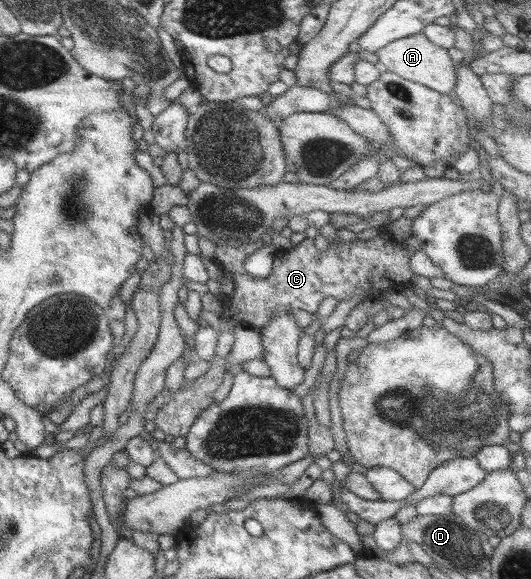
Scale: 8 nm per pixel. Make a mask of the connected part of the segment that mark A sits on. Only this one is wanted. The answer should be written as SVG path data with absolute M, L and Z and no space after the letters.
M420 32L388 42L384 47L376 50L371 55L371 59L380 63L380 65L384 65L386 72L394 73L406 81L424 85L424 88L435 90L436 93L451 95L455 87L455 71L446 50L427 41L426 37Z

